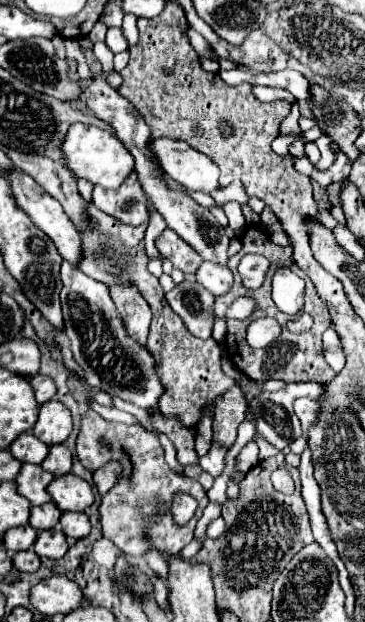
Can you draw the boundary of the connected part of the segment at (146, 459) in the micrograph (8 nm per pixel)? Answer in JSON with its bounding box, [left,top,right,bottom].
[77,410,209,558]

